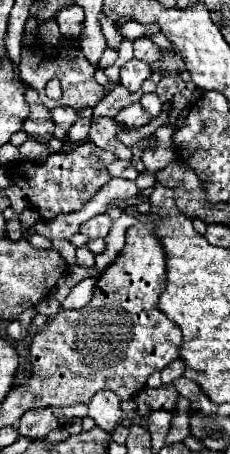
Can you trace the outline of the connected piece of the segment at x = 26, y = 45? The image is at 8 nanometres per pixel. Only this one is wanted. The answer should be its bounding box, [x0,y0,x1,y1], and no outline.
[20,39,106,109]

